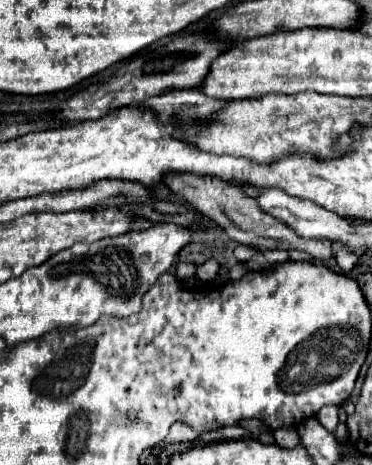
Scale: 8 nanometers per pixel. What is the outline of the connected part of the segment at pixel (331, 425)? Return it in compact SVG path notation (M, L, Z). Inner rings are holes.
M323 406L323 408L319 410L317 418L319 418L319 422L321 422L327 430L335 430L335 428L337 428L337 422L339 422L337 410L339 410L337 406Z

